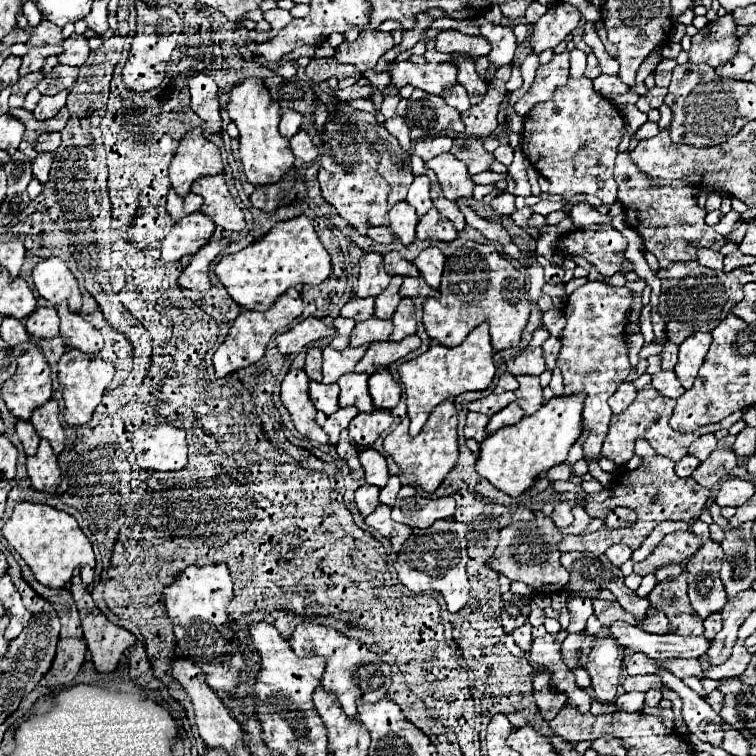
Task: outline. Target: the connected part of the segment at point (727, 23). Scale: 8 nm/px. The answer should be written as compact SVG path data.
M730 14L718 18L716 22L706 24L692 38L688 62L690 64L708 64L712 68L726 64L736 54L738 38L734 36L734 32L736 32L736 24Z

